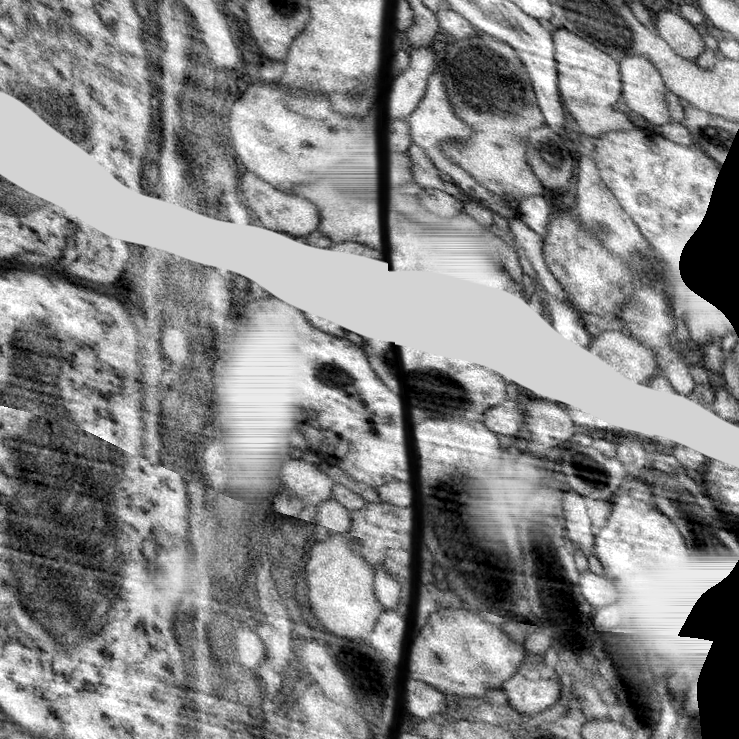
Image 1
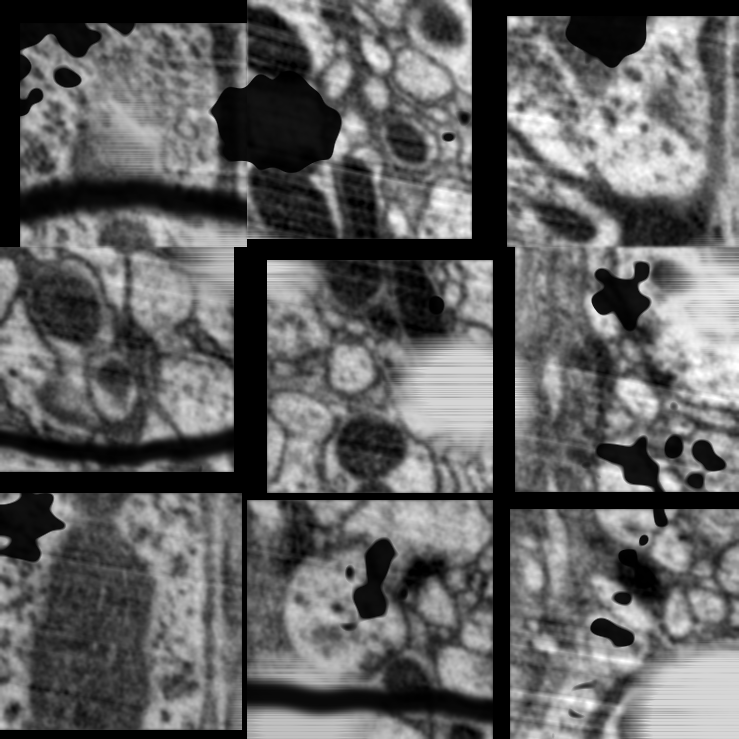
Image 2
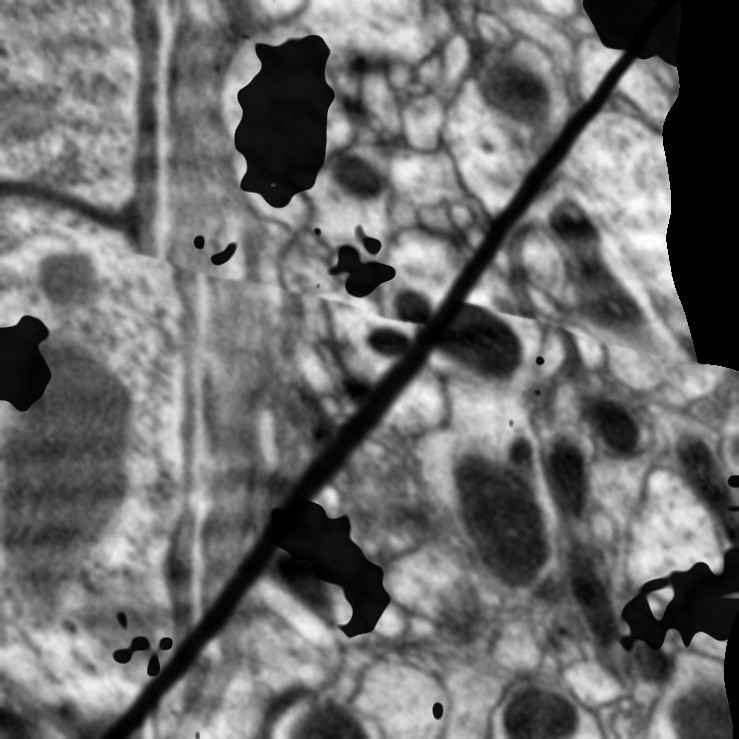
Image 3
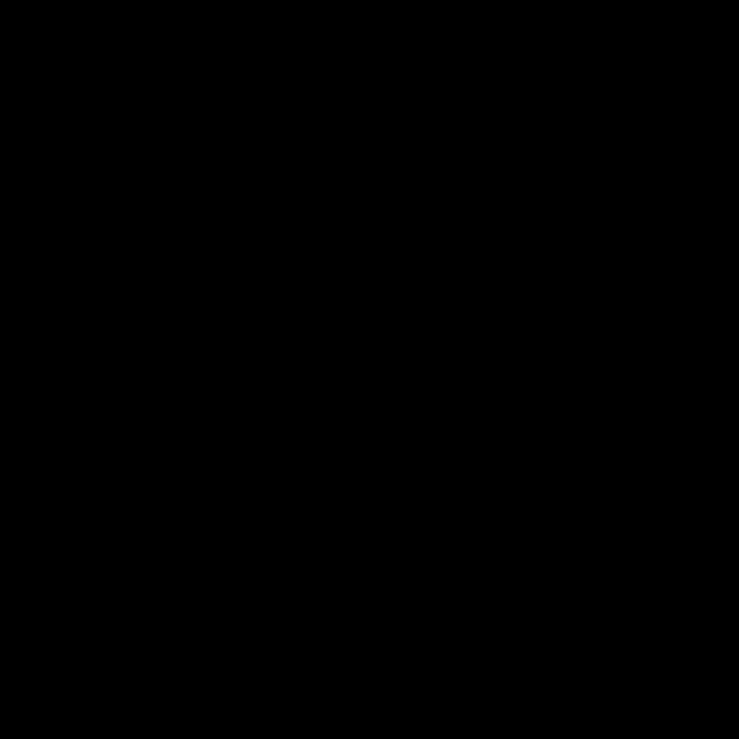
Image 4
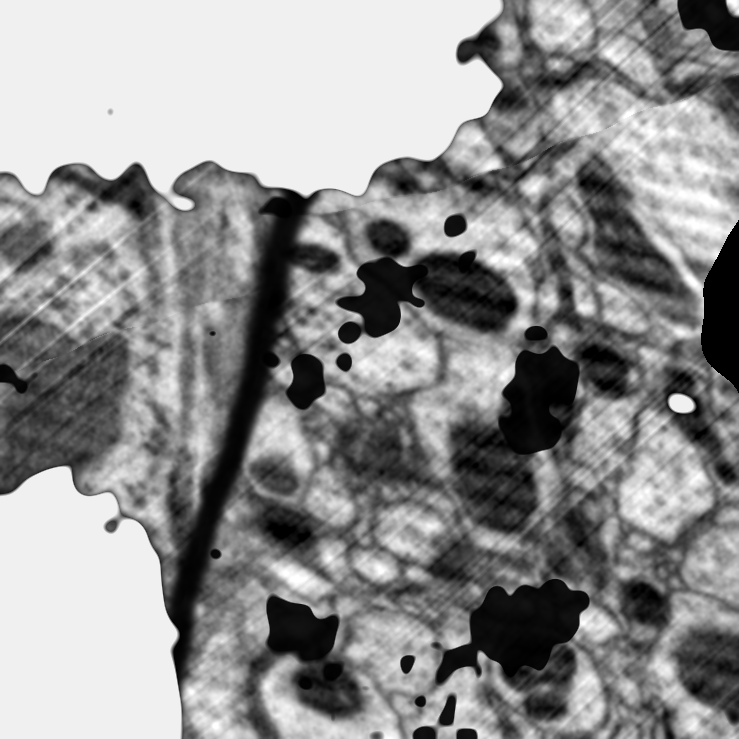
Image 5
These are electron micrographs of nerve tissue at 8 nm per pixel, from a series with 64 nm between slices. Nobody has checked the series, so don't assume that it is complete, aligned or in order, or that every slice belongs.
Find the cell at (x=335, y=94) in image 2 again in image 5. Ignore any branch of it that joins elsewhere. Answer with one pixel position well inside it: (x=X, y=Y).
(x=552, y=298)

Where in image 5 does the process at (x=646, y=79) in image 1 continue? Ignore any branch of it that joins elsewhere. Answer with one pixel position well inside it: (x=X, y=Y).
(x=633, y=60)

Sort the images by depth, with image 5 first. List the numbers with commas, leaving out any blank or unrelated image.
5, 3, 2, 1

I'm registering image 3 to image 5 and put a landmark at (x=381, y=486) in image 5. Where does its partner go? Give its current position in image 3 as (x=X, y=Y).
(x=389, y=535)

